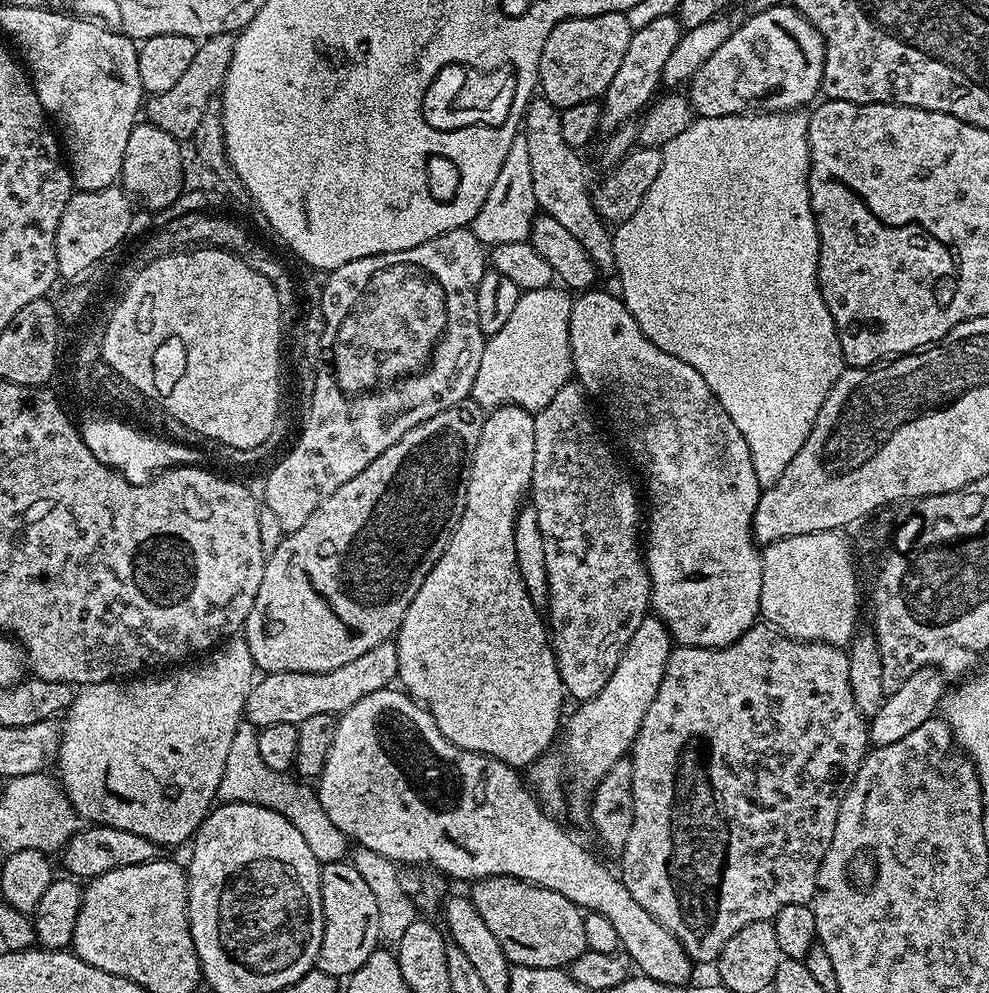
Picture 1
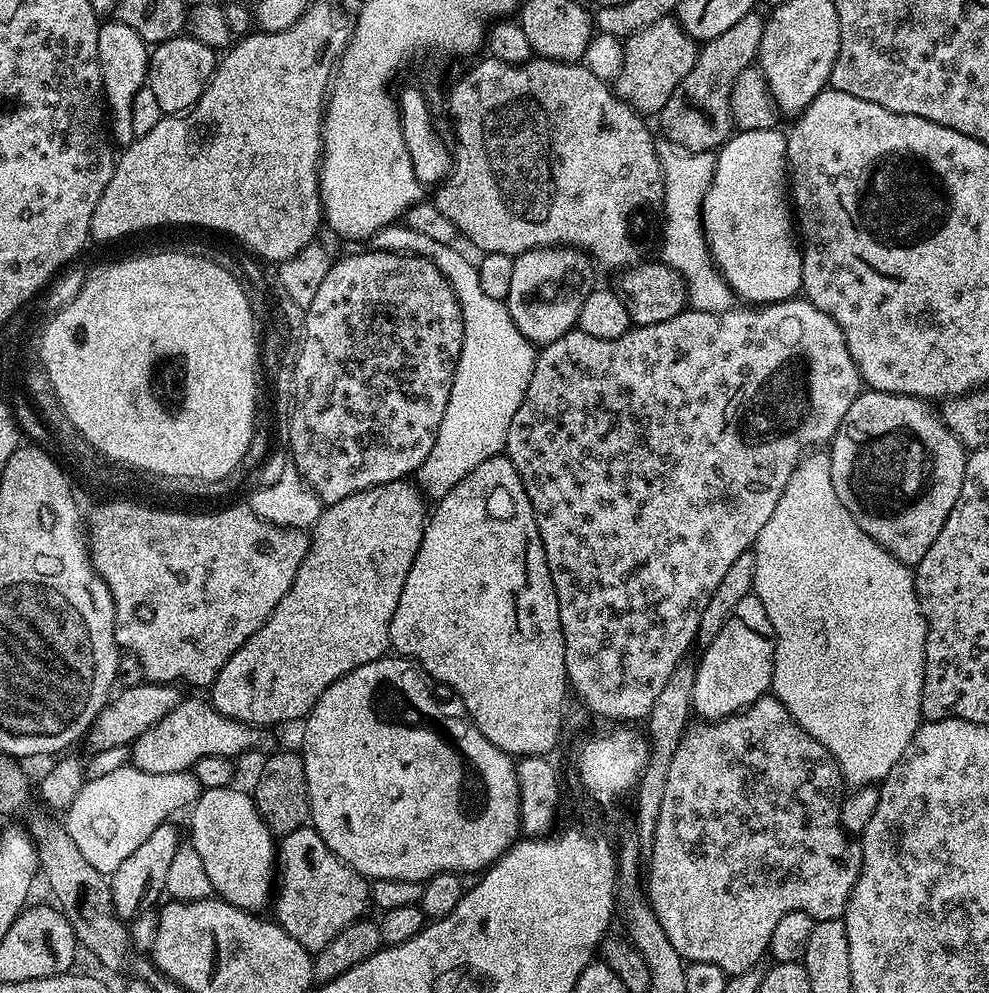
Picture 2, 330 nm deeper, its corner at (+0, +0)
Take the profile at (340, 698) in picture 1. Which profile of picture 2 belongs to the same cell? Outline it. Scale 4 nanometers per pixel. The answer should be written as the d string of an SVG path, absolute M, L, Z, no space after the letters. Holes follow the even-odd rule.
M181 699L179 706L170 710L162 722L158 722L146 734L142 734L130 746L131 763L150 774L174 774L195 769L202 758L210 754L239 757L239 752L248 752L251 748L273 747L272 736L267 727L244 724L229 716L223 716L207 699Z

